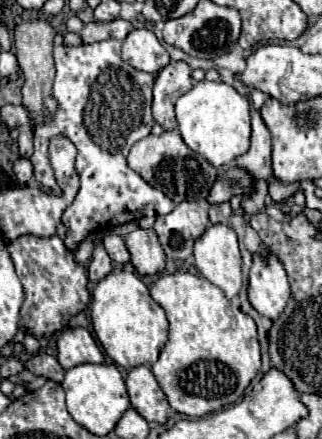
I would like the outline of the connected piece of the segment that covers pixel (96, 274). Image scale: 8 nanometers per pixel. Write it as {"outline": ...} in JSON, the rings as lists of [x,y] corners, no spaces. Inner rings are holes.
{"outline":[[[95,240],[95,248],[93,248],[93,256],[91,256],[91,264],[87,272],[89,272],[91,282],[99,282],[111,272],[111,258],[101,240]]]}

